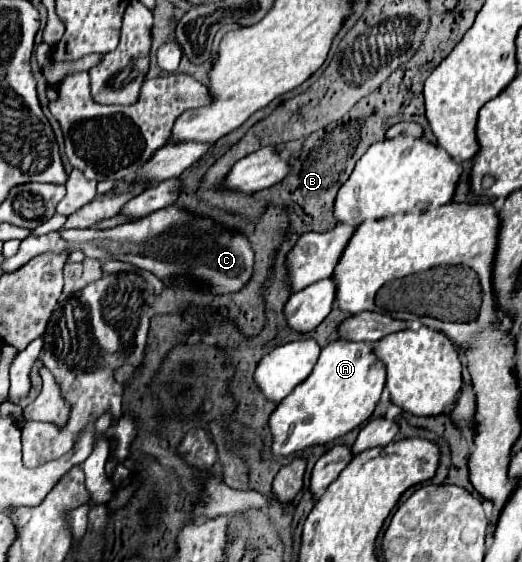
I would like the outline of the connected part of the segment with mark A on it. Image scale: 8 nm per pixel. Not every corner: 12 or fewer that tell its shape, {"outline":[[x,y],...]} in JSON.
{"outline":[[329,342],[269,418],[273,454],[369,420],[385,366],[367,342]]}

